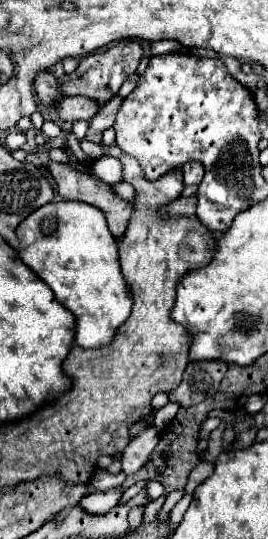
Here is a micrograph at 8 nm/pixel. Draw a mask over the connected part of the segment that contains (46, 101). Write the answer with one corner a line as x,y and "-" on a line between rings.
43,71
43,75
35,77
35,93
37,93
37,97
41,99
43,105
53,105
57,95
59,95
57,79
51,73

